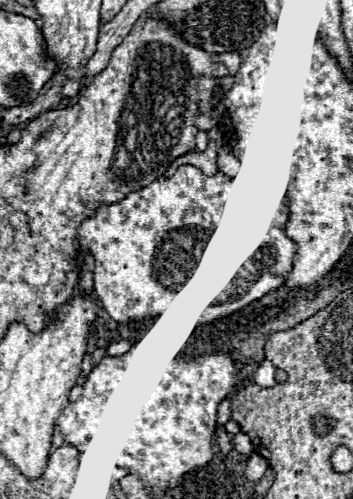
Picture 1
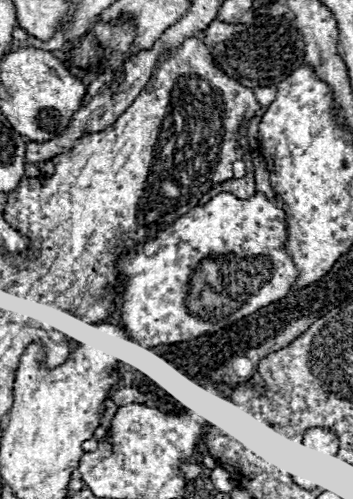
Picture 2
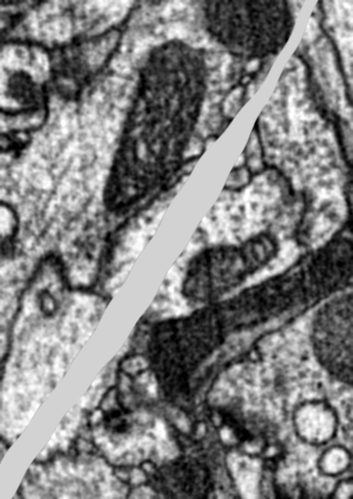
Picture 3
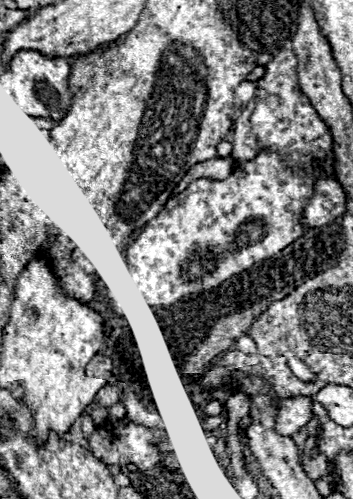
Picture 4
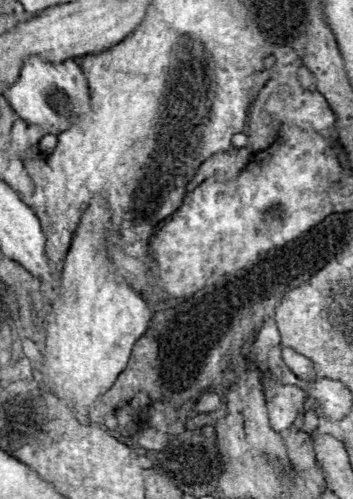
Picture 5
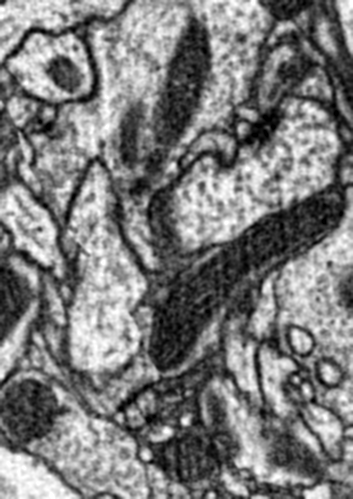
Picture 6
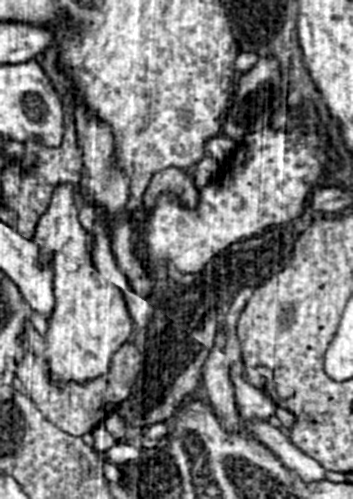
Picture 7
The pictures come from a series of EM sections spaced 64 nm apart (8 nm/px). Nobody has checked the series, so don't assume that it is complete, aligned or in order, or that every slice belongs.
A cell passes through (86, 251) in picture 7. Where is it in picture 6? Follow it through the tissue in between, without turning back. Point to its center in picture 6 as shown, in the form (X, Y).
(113, 306)

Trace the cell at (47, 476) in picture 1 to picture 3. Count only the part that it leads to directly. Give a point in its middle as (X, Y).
(77, 493)

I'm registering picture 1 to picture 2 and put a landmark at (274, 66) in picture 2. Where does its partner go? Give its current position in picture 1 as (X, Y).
(247, 32)

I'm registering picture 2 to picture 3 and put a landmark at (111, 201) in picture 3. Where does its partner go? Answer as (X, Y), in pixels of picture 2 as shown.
(138, 230)

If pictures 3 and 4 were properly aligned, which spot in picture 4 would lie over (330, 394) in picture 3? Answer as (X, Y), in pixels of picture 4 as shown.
(350, 377)

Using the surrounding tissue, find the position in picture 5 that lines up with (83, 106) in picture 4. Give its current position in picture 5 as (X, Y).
(92, 106)

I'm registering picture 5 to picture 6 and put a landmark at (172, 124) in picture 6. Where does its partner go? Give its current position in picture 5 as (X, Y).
(173, 154)

